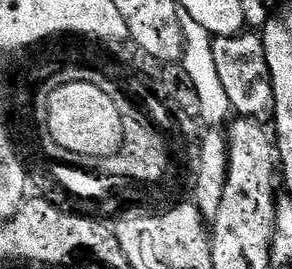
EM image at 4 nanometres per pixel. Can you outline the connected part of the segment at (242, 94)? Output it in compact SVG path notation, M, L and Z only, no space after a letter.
M245 30L245 33L232 36L219 36L214 39L213 53L215 54L215 70L219 70L219 82L223 82L223 91L229 99L230 109L242 120L260 120L269 122L274 119L273 107L275 106L275 94L271 86L271 74L267 66L267 54L260 35L253 30Z

